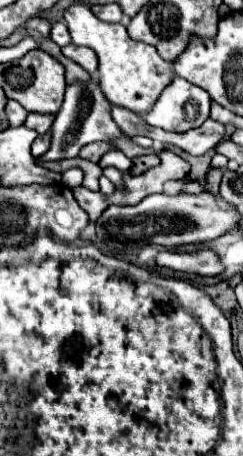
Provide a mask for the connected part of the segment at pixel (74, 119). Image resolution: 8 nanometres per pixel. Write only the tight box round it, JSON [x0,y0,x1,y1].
[41,78,161,160]

